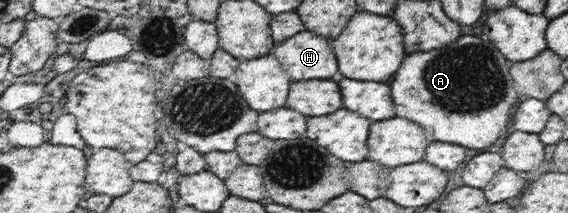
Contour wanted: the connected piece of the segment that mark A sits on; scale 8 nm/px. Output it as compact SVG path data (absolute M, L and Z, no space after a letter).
M464 35L442 49L408 55L388 84L398 117L422 125L434 141L450 142L478 151L485 151L505 134L514 107L521 99L514 89L508 60L490 41L472 35Z

